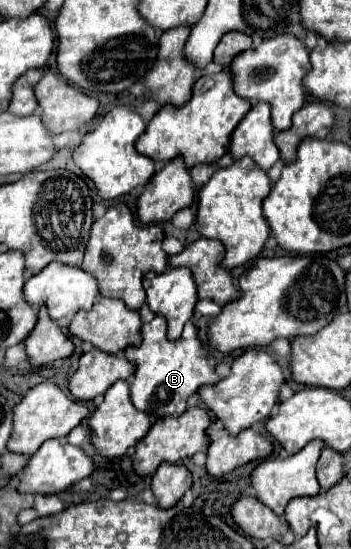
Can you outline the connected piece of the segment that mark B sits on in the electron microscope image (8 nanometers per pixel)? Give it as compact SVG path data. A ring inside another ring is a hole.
M154 316L152 322L142 326L142 344L130 346L124 350L124 356L136 364L134 380L130 384L132 402L138 410L154 416L180 416L188 408L186 400L206 384L218 384L220 376L216 374L214 366L210 364L208 356L204 354L202 342L192 338L178 338L168 340L168 322L164 316Z

